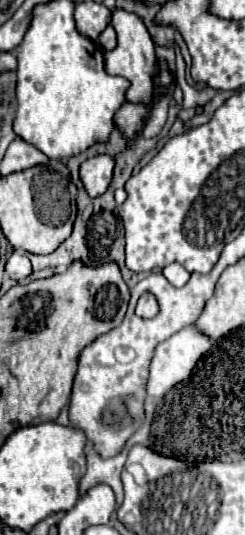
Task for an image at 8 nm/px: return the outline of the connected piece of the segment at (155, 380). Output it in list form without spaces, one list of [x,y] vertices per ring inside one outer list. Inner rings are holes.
[[[187,326],[181,332],[173,334],[169,340],[161,342],[155,348],[155,354],[151,358],[151,366],[149,366],[149,378],[147,378],[147,396],[149,398],[159,398],[163,396],[167,390],[171,390],[175,384],[179,384],[181,380],[189,378],[189,374],[193,372],[197,360],[211,348],[211,340],[201,334],[195,326]]]

